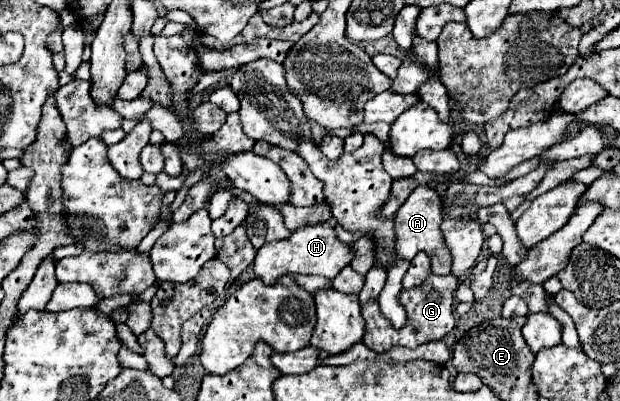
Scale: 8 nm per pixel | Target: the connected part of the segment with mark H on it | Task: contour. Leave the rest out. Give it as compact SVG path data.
M323 221L315 225L303 225L297 231L291 233L289 239L283 241L271 241L265 243L253 261L253 271L255 275L265 283L271 285L275 283L281 275L289 273L303 273L303 275L321 275L327 279L333 279L345 265L349 265L353 259L351 245L345 245L337 239L335 229Z

